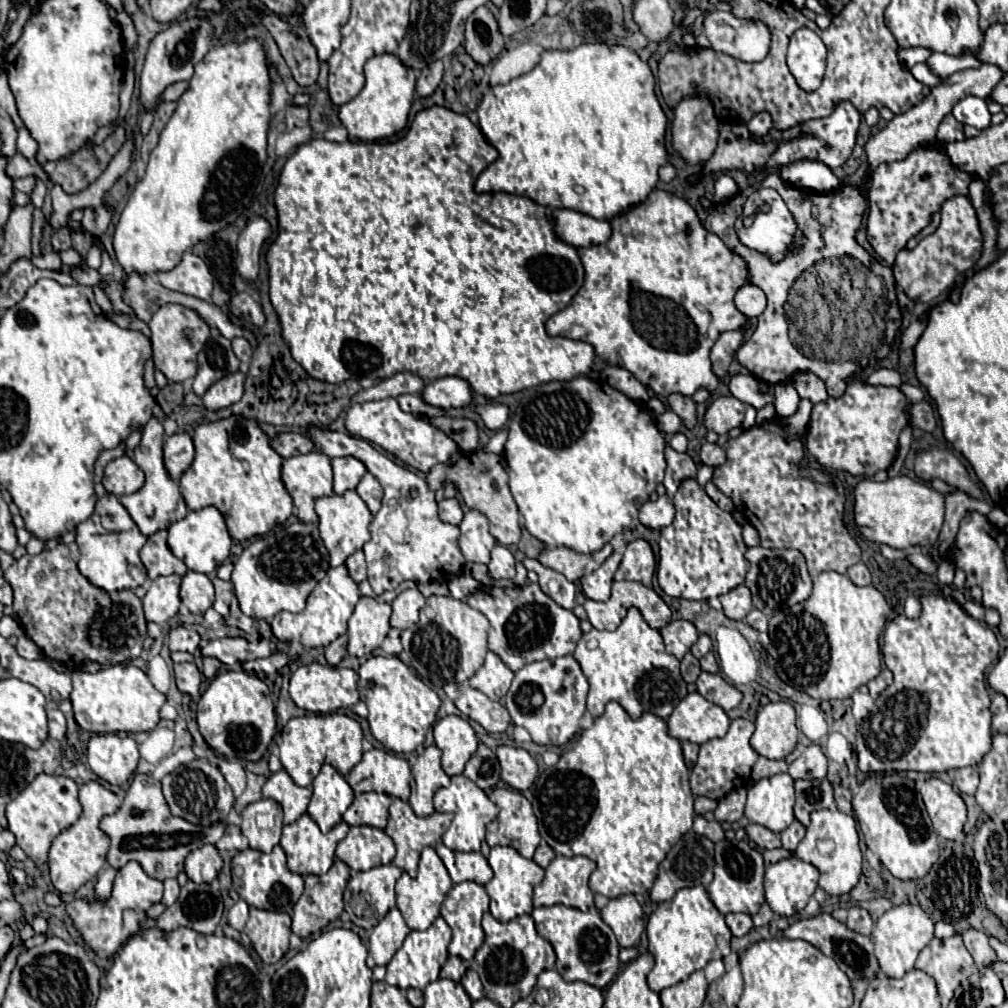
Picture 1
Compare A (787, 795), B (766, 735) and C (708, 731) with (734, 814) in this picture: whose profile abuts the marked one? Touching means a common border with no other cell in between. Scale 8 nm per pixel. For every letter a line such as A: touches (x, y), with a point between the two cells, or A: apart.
A: touches (744, 804)
B: apart
C: apart

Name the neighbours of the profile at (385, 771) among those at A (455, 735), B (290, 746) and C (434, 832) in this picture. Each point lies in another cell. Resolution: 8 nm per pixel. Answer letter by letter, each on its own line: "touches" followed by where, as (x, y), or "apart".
A: apart
B: touches (355, 765)
C: touches (401, 799)

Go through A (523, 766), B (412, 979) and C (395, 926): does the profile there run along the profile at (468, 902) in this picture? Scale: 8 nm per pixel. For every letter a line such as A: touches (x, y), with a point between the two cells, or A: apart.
A: apart
B: touches (451, 933)
C: apart

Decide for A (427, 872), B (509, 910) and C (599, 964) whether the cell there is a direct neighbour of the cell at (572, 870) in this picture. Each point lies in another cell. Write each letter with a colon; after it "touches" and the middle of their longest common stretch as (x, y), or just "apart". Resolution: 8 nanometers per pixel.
A: apart
B: touches (535, 887)
C: touches (567, 906)

